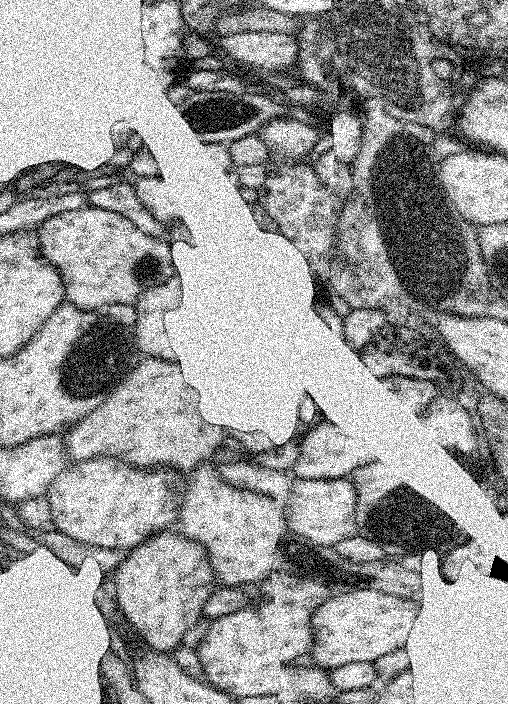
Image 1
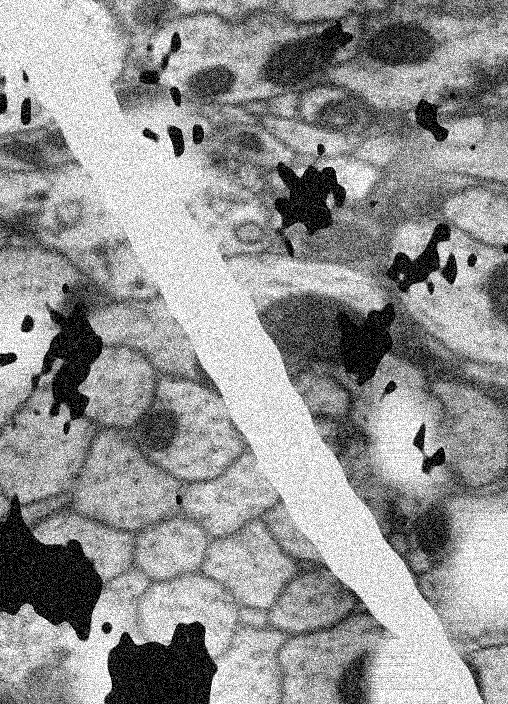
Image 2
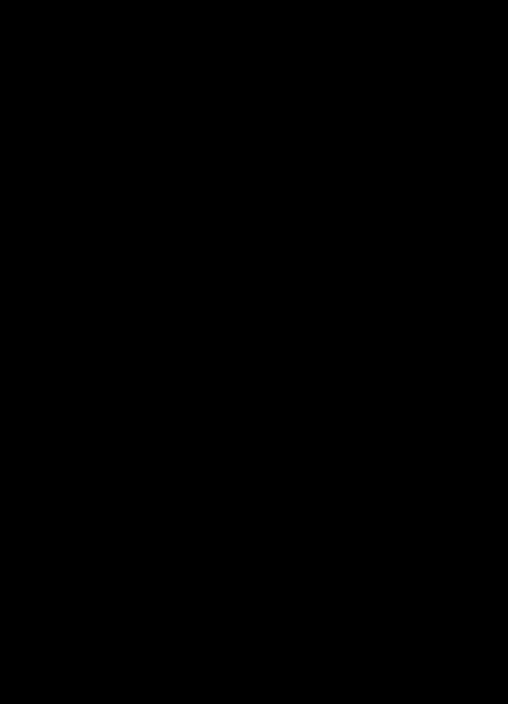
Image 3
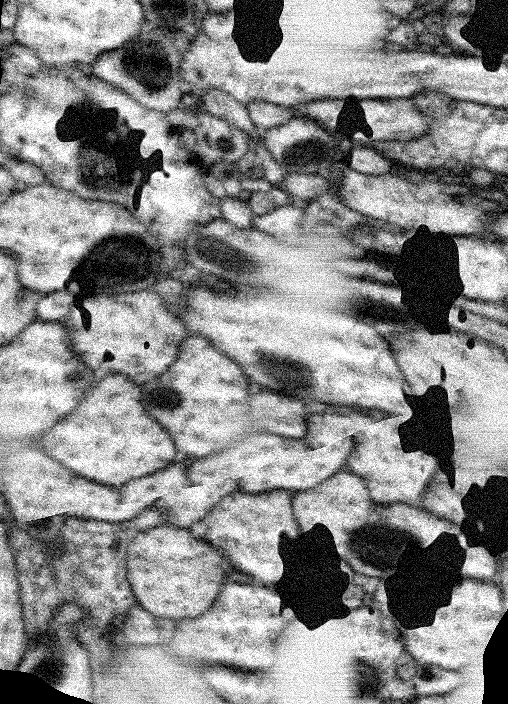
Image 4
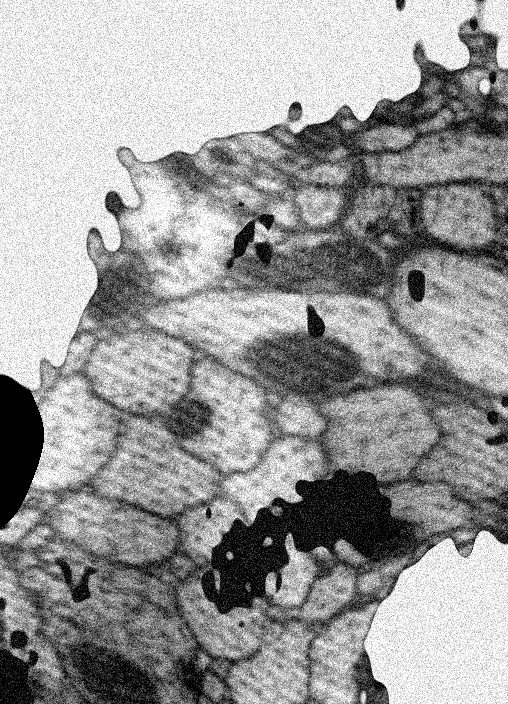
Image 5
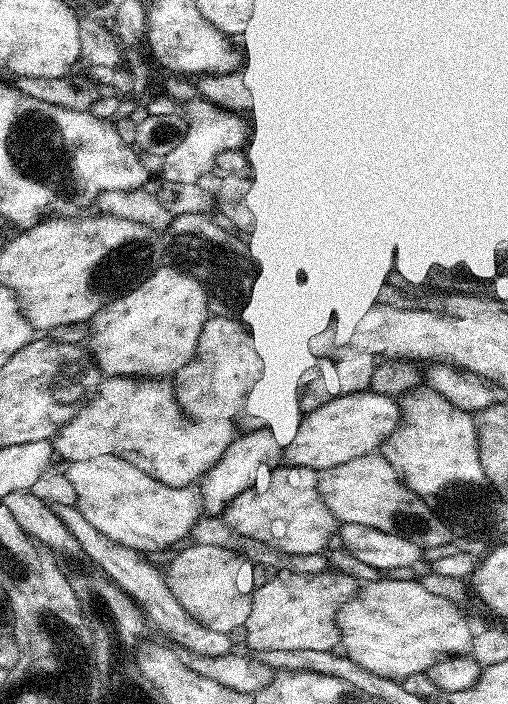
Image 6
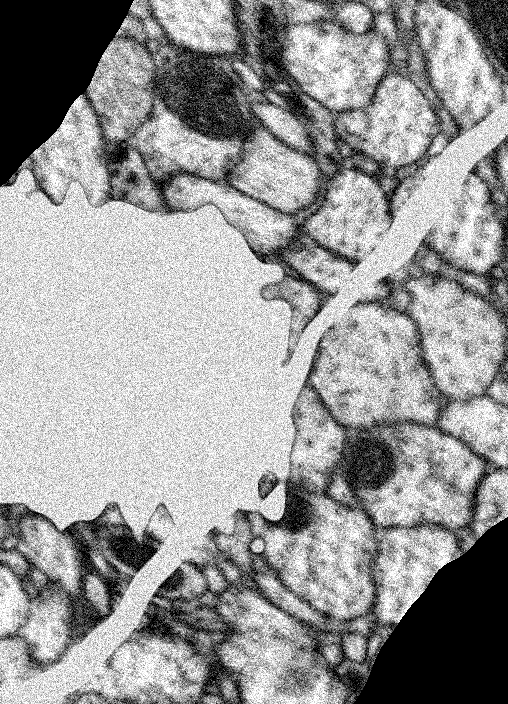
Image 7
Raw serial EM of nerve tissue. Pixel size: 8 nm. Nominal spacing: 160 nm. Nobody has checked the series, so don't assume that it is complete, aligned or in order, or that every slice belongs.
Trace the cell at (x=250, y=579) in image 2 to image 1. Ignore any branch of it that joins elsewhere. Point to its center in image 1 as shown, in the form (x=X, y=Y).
(x=243, y=532)

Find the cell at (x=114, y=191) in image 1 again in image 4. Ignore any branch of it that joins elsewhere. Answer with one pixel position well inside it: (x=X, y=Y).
(x=286, y=223)

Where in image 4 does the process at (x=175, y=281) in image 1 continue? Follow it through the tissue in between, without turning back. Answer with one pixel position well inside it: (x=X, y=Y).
(x=137, y=337)

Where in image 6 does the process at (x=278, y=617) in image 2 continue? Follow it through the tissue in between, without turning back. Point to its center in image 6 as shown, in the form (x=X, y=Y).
(x=378, y=549)

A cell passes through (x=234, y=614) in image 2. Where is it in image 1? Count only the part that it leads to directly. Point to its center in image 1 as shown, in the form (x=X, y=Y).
(x=161, y=589)

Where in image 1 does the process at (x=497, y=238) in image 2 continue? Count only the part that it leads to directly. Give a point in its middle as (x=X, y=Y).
(x=488, y=190)

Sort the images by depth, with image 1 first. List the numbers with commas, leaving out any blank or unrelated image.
1, 7, 6, 4, 5, 2

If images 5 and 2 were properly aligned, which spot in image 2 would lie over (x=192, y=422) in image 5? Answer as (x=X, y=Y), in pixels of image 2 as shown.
(x=165, y=426)

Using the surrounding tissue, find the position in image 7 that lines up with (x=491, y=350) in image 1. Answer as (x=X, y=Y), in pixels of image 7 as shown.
(x=72, y=167)

